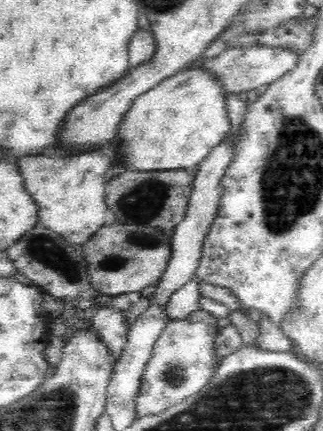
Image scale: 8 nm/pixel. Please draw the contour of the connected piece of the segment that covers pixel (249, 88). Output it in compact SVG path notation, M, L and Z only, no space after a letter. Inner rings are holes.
M227 47L216 57L207 59L202 67L217 76L228 96L238 94L247 97L260 86L273 84L289 73L302 55L303 52L294 52L293 48Z

